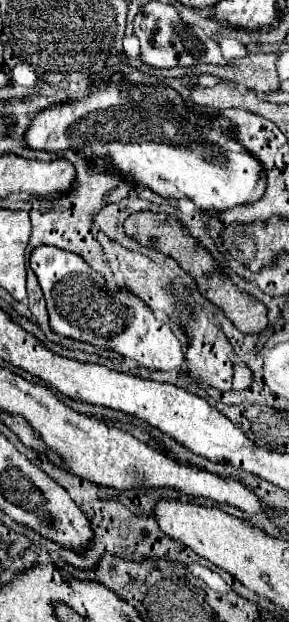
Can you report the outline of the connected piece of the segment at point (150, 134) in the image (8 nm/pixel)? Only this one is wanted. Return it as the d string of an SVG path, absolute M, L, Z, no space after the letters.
M114 75L106 83L96 83L82 101L68 101L60 107L52 105L40 111L30 121L24 141L28 149L42 151L66 151L70 147L76 151L88 149L90 157L108 159L108 171L118 171L134 187L144 185L166 199L190 199L202 211L222 211L254 203L266 189L266 175L260 163L240 143L226 135L218 123L210 127L208 121L188 109L182 97L170 87L130 87L120 75Z

